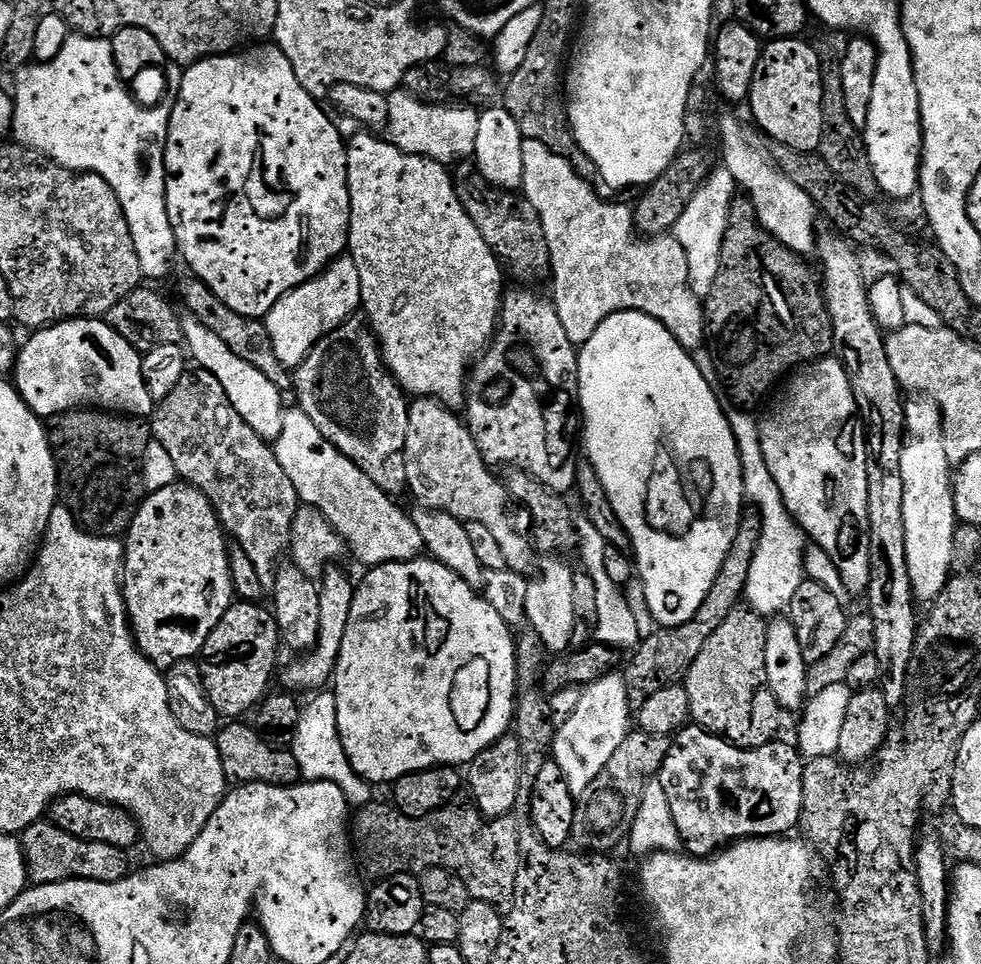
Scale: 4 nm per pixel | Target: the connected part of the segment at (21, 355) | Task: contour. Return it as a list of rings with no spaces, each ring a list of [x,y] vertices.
[[[103,319],[62,320],[29,336],[16,354],[14,387],[35,416],[48,418],[57,412],[92,409],[151,417],[154,402],[142,378],[141,353]]]

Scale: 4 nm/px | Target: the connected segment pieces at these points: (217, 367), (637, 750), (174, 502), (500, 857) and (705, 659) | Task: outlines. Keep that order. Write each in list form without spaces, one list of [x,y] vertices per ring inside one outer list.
[[[183,315],[181,324],[185,345],[191,359],[193,356],[196,360],[194,361],[195,365],[206,369],[208,373],[212,373],[218,378],[222,388],[226,390],[227,397],[230,398],[231,405],[234,406],[238,414],[242,415],[243,420],[256,434],[263,440],[274,442],[282,432],[282,418],[286,411],[286,403],[284,404],[282,400],[284,398],[283,391],[280,391],[271,380],[268,380],[258,368],[243,361],[238,354],[234,354],[222,342],[218,334],[214,334],[212,330],[207,329],[192,315]]]
[[[639,730],[629,731],[622,746],[618,746],[610,762],[606,762],[602,774],[598,774],[598,778],[586,786],[576,801],[570,837],[573,849],[584,854],[608,854],[613,851],[611,848],[627,841],[634,826],[634,818],[638,818],[638,806],[644,788],[659,773],[671,745],[669,737],[646,734]]]
[[[175,482],[167,485],[164,489],[157,492],[148,492],[145,495],[136,516],[132,519],[132,525],[126,533],[126,543],[124,544],[124,567],[122,569],[122,587],[124,589],[124,604],[128,608],[128,622],[132,625],[132,637],[136,639],[136,645],[140,648],[140,653],[145,658],[155,664],[161,670],[172,670],[183,660],[199,657],[202,646],[206,638],[218,626],[218,622],[226,614],[226,610],[234,603],[234,593],[231,584],[231,568],[228,561],[229,541],[226,539],[224,527],[220,525],[220,519],[216,517],[216,512],[212,509],[212,503],[205,498],[200,491],[190,484]]]
[[[371,802],[361,807],[350,820],[350,844],[359,867],[361,864],[370,875],[376,876],[372,878],[419,874],[427,868],[445,868],[458,874],[458,878],[466,882],[466,890],[472,900],[495,904],[501,910],[507,909],[516,898],[516,879],[520,865],[520,838],[517,829],[504,824],[508,822],[500,818],[487,820],[480,809],[471,803],[460,803],[450,803],[422,818],[402,814],[391,803]]]
[[[747,606],[735,608],[730,618],[726,618],[726,622],[722,622],[722,626],[718,626],[718,630],[710,634],[710,642],[702,646],[702,654],[694,658],[688,675],[682,681],[690,698],[691,719],[707,732],[713,732],[714,735],[721,736],[723,740],[728,740],[740,748],[761,748],[773,743],[777,739],[776,731],[780,728],[782,709],[766,678],[768,626],[769,621],[753,612],[751,608]]]

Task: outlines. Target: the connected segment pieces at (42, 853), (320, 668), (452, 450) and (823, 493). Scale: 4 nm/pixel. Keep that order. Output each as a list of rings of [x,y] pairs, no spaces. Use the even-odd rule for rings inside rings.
[[[44,818],[25,828],[19,842],[24,848],[28,879],[33,885],[57,884],[63,880],[118,882],[130,872],[129,853],[125,849],[110,846],[106,842],[90,842],[74,834],[66,834],[66,830]]]
[[[333,566],[324,573],[318,587],[320,590],[318,630],[320,633],[316,636],[316,647],[305,651],[285,670],[283,687],[288,690],[297,690],[296,688],[320,690],[327,685],[324,684],[327,680],[329,683],[336,675],[336,659],[342,650],[342,638],[346,635],[346,622],[350,622],[354,584],[353,581],[348,581],[347,574],[340,569],[340,566]]]
[[[416,398],[409,403],[404,447],[407,491],[412,492],[421,509],[448,512],[465,522],[482,522],[498,541],[508,563],[507,569],[531,573],[538,560],[533,541],[512,525],[508,517],[510,495],[507,487],[496,481],[492,473],[495,471],[482,458],[467,423],[456,416],[459,415],[453,409],[445,408],[435,398]]]
[[[825,358],[803,365],[784,386],[780,397],[769,406],[768,413],[764,417],[761,415],[758,420],[767,472],[774,474],[774,482],[782,494],[788,513],[796,519],[805,537],[830,556],[849,594],[863,593],[870,582],[866,446],[864,426],[860,423],[854,394],[850,390],[850,378],[846,378],[846,370],[839,360]]]

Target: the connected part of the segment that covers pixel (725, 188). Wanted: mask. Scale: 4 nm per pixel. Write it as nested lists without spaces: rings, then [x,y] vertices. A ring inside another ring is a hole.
[[[722,166],[713,167],[703,186],[696,191],[694,198],[690,198],[690,206],[682,210],[682,218],[678,218],[676,223],[674,235],[682,250],[686,250],[686,266],[690,270],[688,284],[700,298],[707,297],[714,286],[714,278],[718,278],[722,238],[726,234],[732,200],[737,195],[736,180],[730,170]]]

